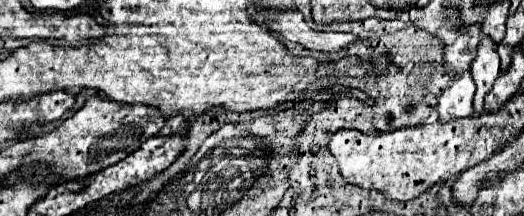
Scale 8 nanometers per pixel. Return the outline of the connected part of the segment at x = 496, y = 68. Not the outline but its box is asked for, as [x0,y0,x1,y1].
[470,35,500,113]

